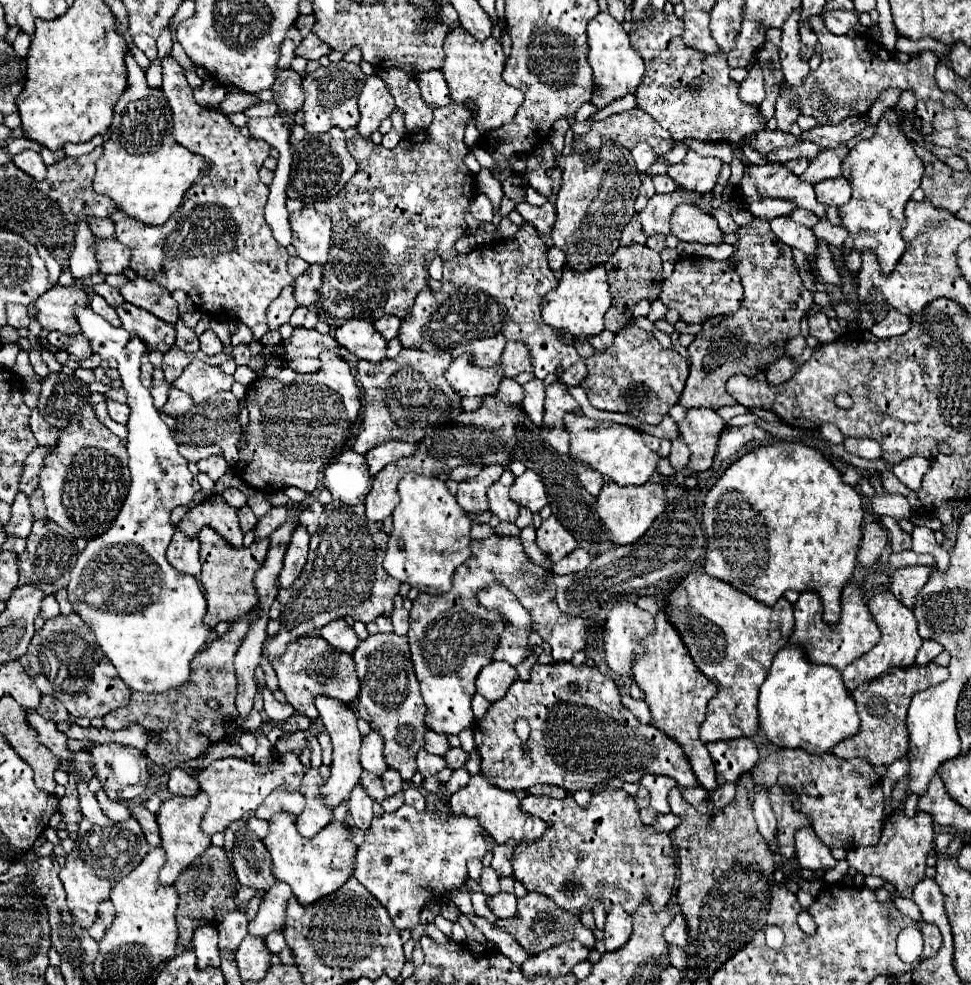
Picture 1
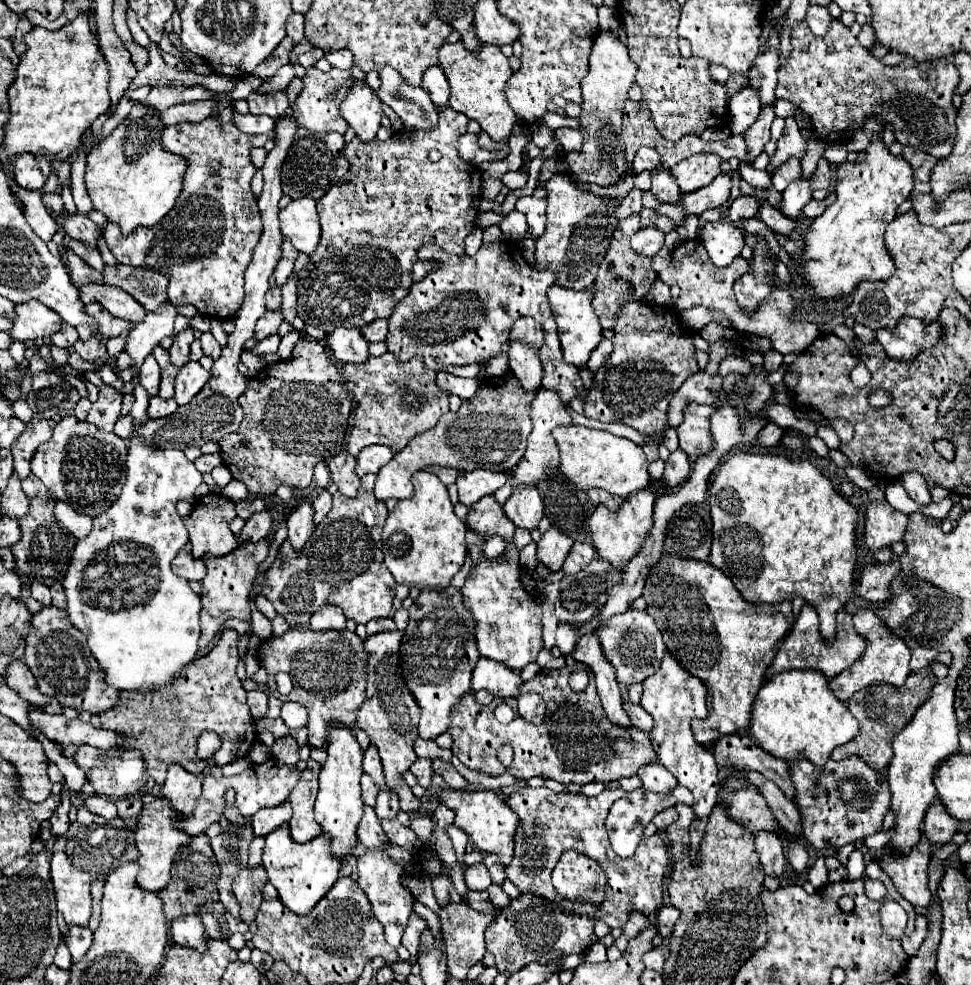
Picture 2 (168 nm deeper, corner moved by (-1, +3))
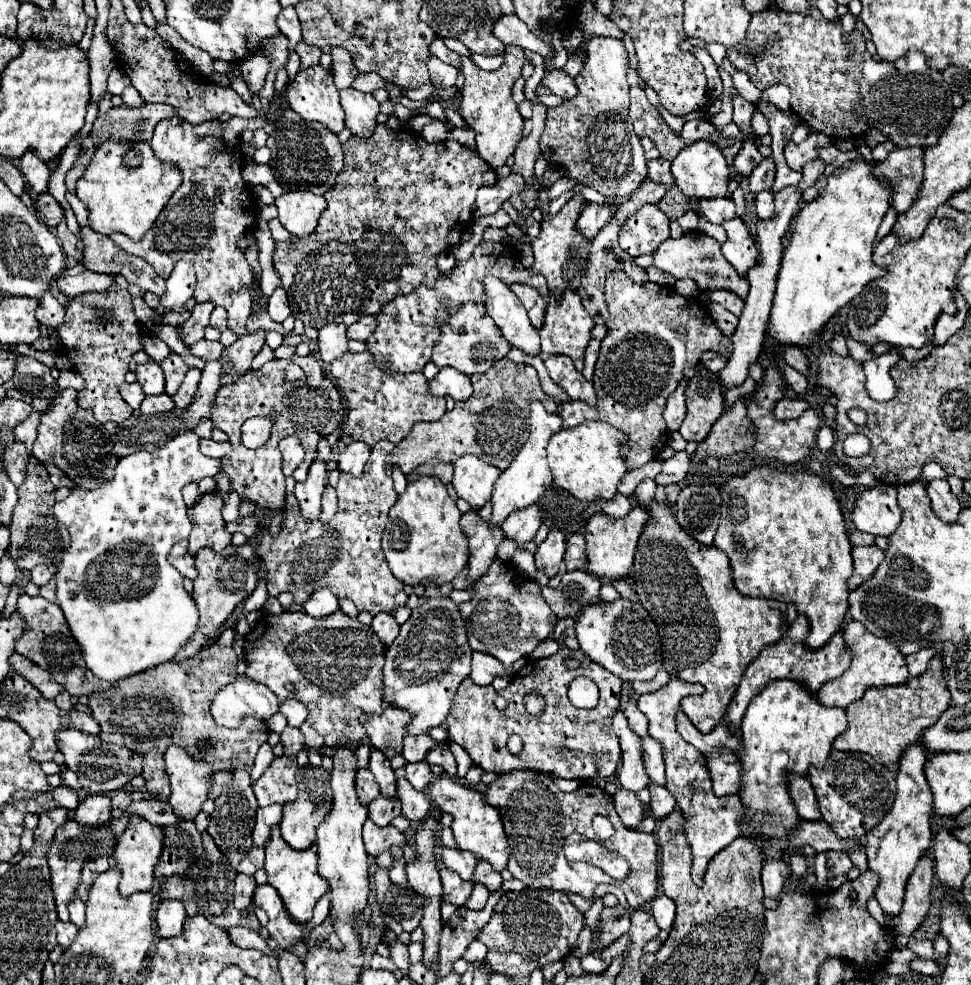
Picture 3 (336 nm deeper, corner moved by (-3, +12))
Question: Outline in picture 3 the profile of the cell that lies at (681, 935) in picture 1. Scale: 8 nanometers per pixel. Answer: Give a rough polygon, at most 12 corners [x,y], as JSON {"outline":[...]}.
{"outline":[[665,894],[651,902],[659,928],[671,930],[675,904]]}

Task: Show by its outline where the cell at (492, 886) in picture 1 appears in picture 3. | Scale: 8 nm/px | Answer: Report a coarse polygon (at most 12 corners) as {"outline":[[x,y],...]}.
{"outline":[[443,848],[443,864],[463,880],[473,878],[477,858],[463,850]]}

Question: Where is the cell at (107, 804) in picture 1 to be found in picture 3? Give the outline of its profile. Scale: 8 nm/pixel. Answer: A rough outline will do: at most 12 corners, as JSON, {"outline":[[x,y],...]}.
{"outline":[[87,796],[75,810],[81,826],[111,820],[107,796]]}

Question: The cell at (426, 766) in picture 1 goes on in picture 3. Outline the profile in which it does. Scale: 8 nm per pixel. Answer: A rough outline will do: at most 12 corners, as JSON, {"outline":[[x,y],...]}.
{"outline":[[425,760],[407,764],[407,776],[415,790],[433,780]]}

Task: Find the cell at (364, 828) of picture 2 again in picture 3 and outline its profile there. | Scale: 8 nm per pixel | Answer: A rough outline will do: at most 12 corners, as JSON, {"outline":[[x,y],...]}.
{"outline":[[371,820],[363,826],[369,856],[391,846],[403,848],[405,834],[395,826],[377,828]]}

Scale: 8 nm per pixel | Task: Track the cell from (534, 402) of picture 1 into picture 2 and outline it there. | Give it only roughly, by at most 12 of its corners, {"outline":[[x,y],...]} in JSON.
{"outline":[[511,343],[509,365],[523,391],[541,389],[541,361],[531,347]]}

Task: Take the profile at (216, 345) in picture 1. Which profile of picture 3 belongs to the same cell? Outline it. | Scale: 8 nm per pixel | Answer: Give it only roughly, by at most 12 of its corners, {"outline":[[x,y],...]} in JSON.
{"outline":[[205,338],[191,346],[191,354],[217,360],[223,352],[219,342]]}

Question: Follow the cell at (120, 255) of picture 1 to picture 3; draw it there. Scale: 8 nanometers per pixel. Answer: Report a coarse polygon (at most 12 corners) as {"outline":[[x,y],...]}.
{"outline":[[51,194],[33,200],[39,220],[51,230],[63,218],[63,208]]}

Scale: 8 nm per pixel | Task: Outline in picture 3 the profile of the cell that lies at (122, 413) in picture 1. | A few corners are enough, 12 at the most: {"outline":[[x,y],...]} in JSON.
{"outline":[[137,382],[119,386],[123,400],[133,410],[143,402],[145,394]]}

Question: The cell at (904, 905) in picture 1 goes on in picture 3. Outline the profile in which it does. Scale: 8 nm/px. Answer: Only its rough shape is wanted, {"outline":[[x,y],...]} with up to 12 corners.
{"outline":[[915,940],[907,944],[913,952],[923,958],[935,960],[941,966],[947,958],[937,954],[933,942]]}

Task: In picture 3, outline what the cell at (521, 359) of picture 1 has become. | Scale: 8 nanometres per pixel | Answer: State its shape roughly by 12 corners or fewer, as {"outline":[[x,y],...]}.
{"outline":[[513,284],[529,320],[541,328],[547,300],[531,286]]}

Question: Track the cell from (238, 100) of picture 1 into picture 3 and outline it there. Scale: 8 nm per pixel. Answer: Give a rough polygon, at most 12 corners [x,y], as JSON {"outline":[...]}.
{"outline":[[121,104],[97,114],[89,136],[149,142],[169,104]]}

